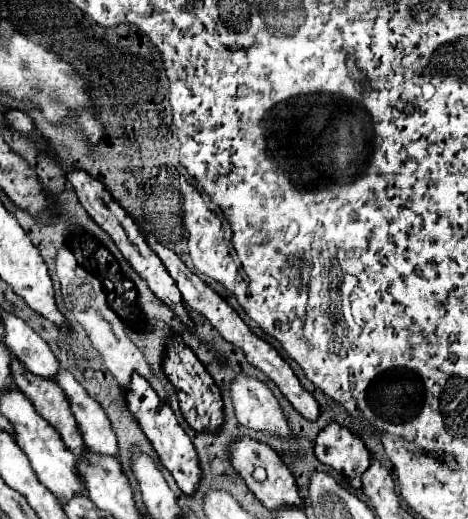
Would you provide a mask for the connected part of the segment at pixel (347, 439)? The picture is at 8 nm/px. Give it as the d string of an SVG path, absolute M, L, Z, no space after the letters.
M331 423L319 433L315 457L349 479L353 489L361 489L361 475L371 465L371 453L363 441L337 423Z

